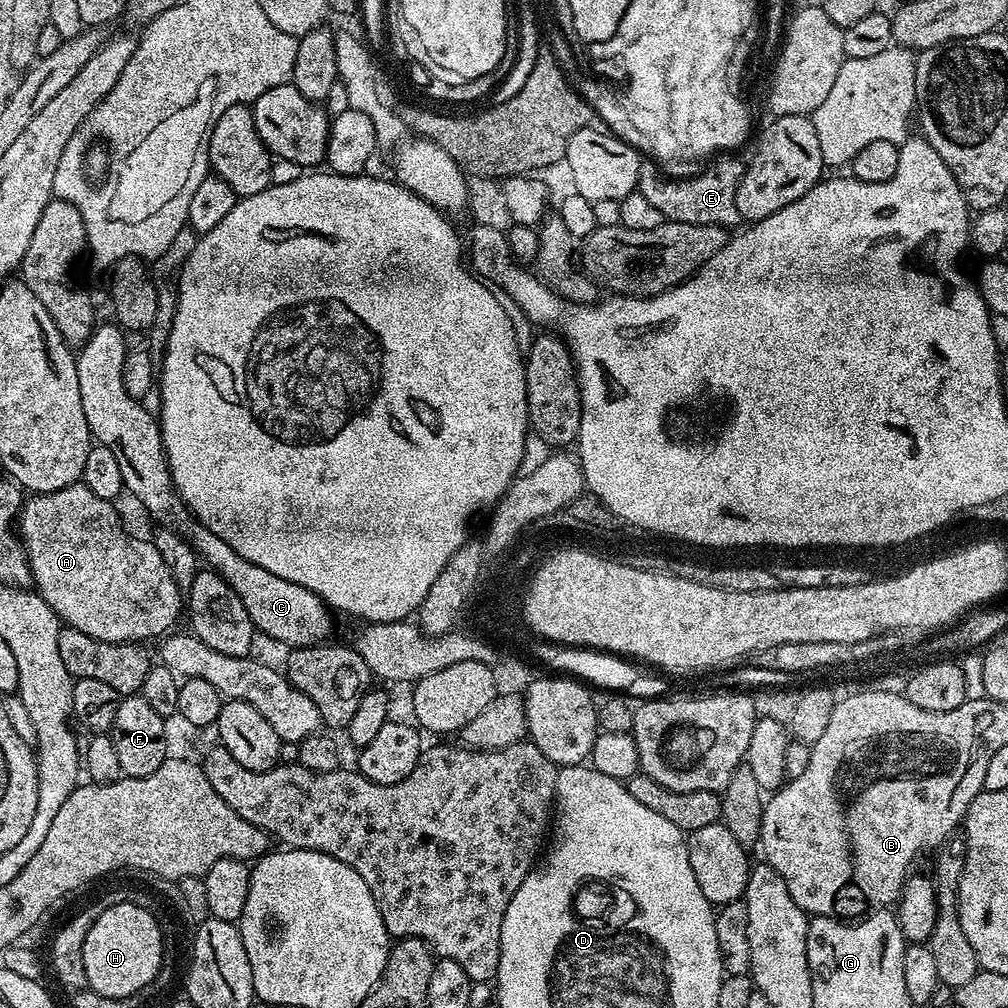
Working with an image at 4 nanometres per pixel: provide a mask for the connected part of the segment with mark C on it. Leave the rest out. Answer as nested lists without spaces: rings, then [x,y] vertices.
[[[97,323],[96,327],[92,329],[92,336],[79,349],[76,369],[78,370],[78,386],[82,394],[82,414],[86,414],[86,422],[92,431],[95,443],[102,447],[108,447],[117,458],[127,494],[129,492],[157,520],[157,525],[167,526],[182,537],[196,552],[197,557],[232,587],[234,594],[238,594],[238,598],[242,598],[242,606],[246,606],[246,614],[250,614],[250,622],[257,633],[265,632],[270,639],[285,644],[285,649],[288,650],[309,648],[315,644],[325,643],[331,637],[328,635],[332,632],[333,613],[320,596],[306,590],[306,586],[286,582],[282,578],[278,578],[278,574],[270,574],[270,570],[262,570],[262,566],[254,566],[254,562],[242,558],[242,554],[238,554],[233,548],[226,546],[226,542],[222,542],[222,538],[218,538],[218,534],[214,534],[205,524],[200,523],[188,511],[187,504],[176,493],[176,487],[172,481],[172,471],[164,453],[164,439],[160,433],[157,417],[147,413],[143,409],[141,401],[126,394],[126,386],[124,385],[126,347],[124,348],[123,335],[125,336],[125,333],[115,323]]]

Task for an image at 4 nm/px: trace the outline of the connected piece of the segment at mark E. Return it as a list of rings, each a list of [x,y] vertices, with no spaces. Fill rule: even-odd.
[[[641,159],[636,187],[655,208],[662,210],[665,220],[690,222],[698,226],[716,224],[729,230],[735,229],[741,223],[738,214],[738,186],[742,182],[746,167],[743,159],[716,160],[705,172],[688,176],[685,180],[675,180],[674,177],[660,172],[659,167],[661,165],[655,159]]]

